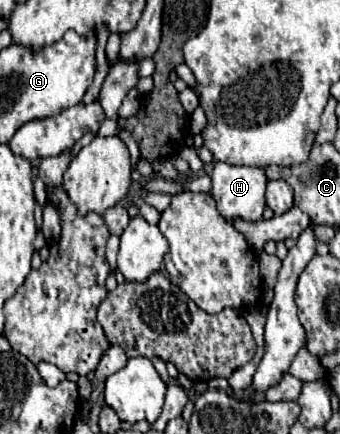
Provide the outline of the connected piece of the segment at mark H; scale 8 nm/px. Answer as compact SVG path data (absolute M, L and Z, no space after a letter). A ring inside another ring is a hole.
M215 163L215 169L211 173L211 195L217 201L217 211L225 217L241 217L245 221L259 221L265 209L265 185L267 177L265 171L259 167L237 167L229 163Z

